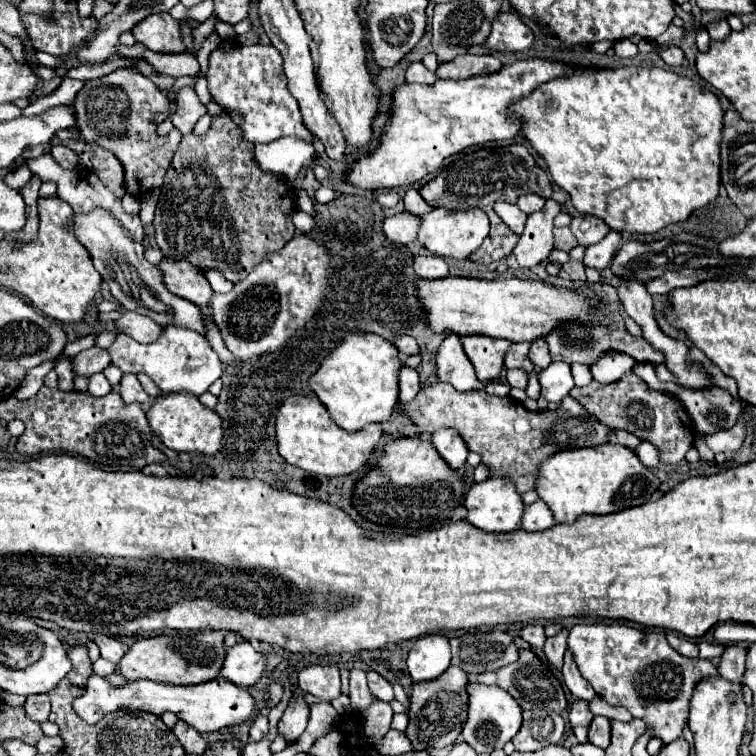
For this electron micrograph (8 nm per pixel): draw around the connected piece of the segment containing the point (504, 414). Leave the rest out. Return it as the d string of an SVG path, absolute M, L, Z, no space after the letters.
M434 383L424 387L416 399L400 409L420 427L422 437L430 437L440 427L456 427L470 451L482 455L490 467L490 477L508 475L516 483L518 493L536 487L538 467L554 453L576 447L596 447L608 443L612 427L600 423L574 397L566 397L556 411L528 411L512 397L494 397L484 389L456 391L450 383Z

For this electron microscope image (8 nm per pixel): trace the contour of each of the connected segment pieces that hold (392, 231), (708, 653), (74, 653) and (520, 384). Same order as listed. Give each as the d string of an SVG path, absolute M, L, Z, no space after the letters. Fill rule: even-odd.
M402 211L394 217L388 217L384 221L384 235L388 239L392 239L394 243L402 243L408 245L412 241L418 239L418 231L420 231L420 217L408 211Z
M708 641L698 643L698 647L700 647L700 657L702 659L718 659L718 657L722 657L722 653L726 649L720 643L708 643Z
M84 645L80 647L74 647L68 651L68 657L72 659L72 671L68 673L68 679L78 685L78 687L86 687L90 675L94 675L94 669L92 669L92 661L88 657L88 649Z
M508 371L506 373L506 379L508 379L508 385L510 387L518 387L518 389L526 389L528 385L528 373L526 371Z

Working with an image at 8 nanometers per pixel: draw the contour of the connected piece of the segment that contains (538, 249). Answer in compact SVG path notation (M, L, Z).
M546 199L546 205L542 211L528 215L524 233L514 247L514 255L518 259L520 267L532 269L540 261L548 259L550 251L554 249L554 237L552 237L552 219L560 213L562 205L556 199Z

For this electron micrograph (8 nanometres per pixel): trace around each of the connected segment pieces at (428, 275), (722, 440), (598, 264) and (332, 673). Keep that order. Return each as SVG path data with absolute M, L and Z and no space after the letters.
M416 257L414 259L414 267L416 267L416 273L422 277L422 279L444 279L450 275L450 269L446 265L446 261L442 257Z
M738 421L732 429L728 431L720 431L720 433L712 433L712 435L698 435L698 439L702 439L706 443L708 449L712 449L714 453L734 453L740 449L742 441L744 441L744 435L746 435L746 429L744 429L744 423Z
M610 231L600 243L586 247L586 255L584 255L584 265L594 267L594 269L604 269L610 265L612 257L618 253L622 245L622 235L618 231Z
M310 665L298 673L298 683L304 693L310 693L320 701L334 701L342 695L338 667Z

